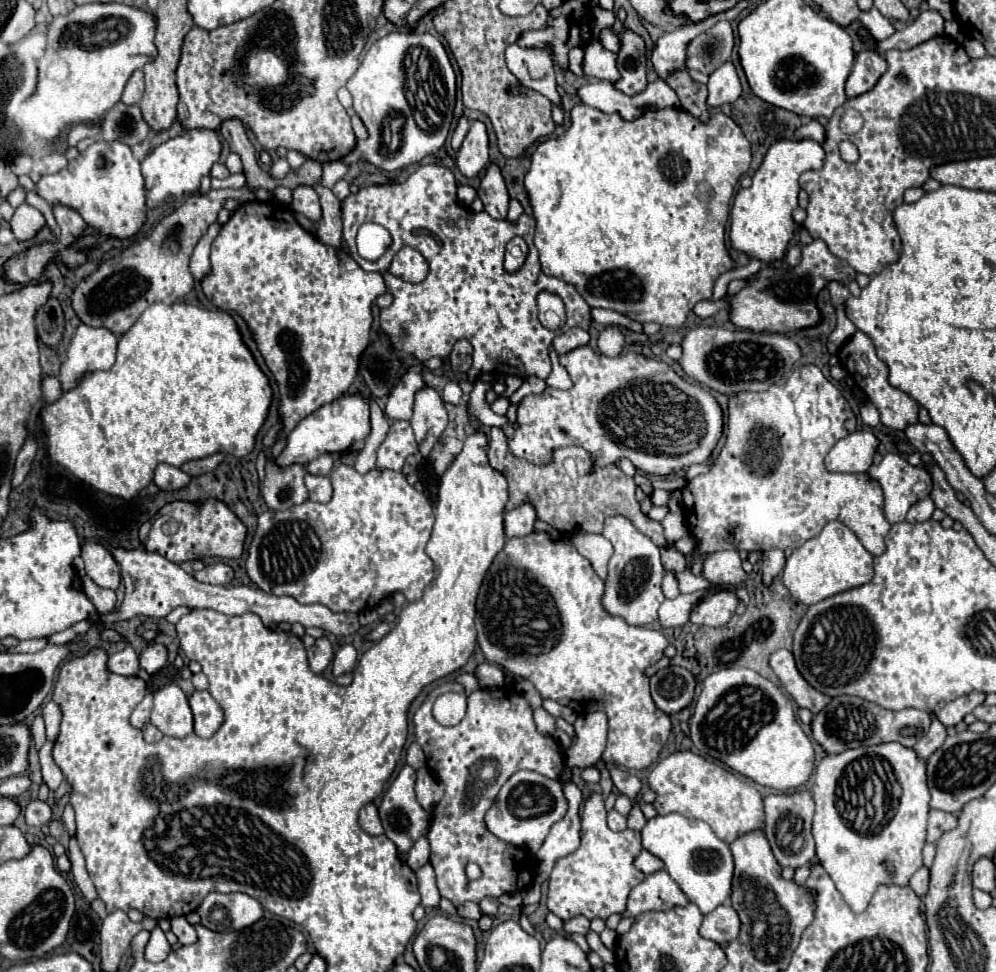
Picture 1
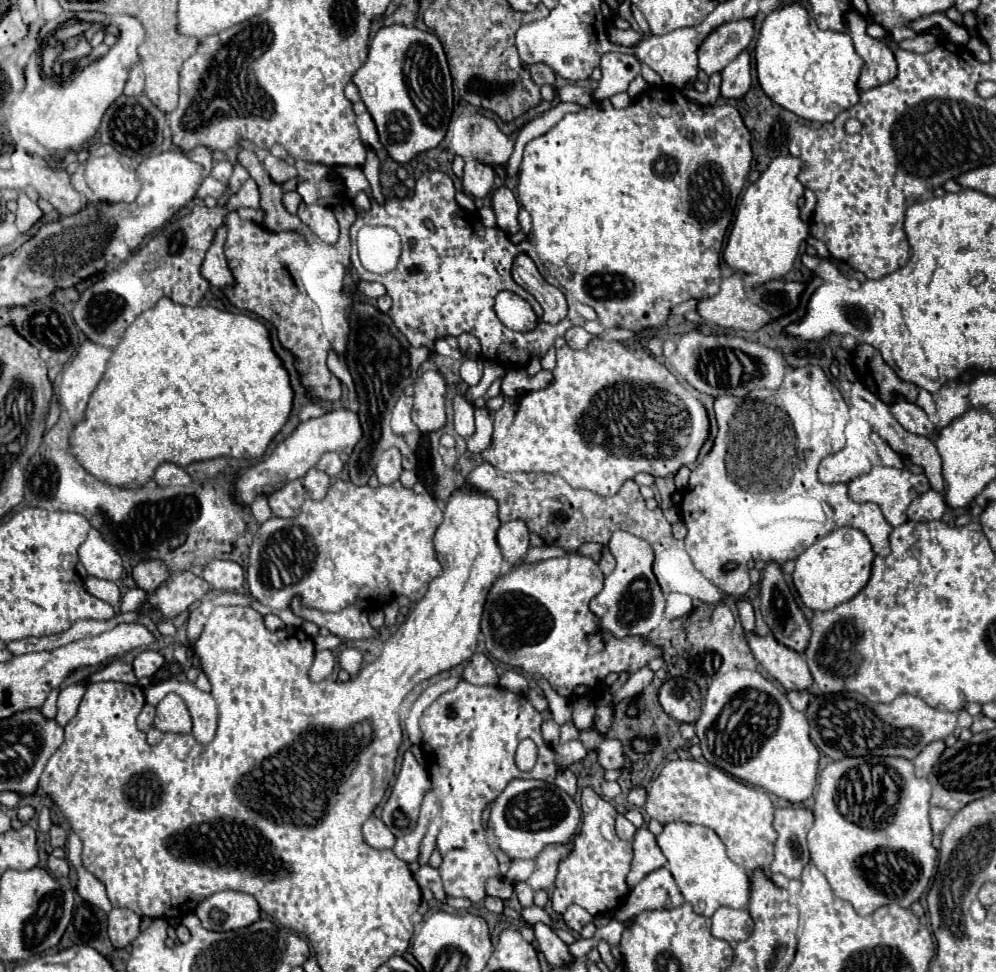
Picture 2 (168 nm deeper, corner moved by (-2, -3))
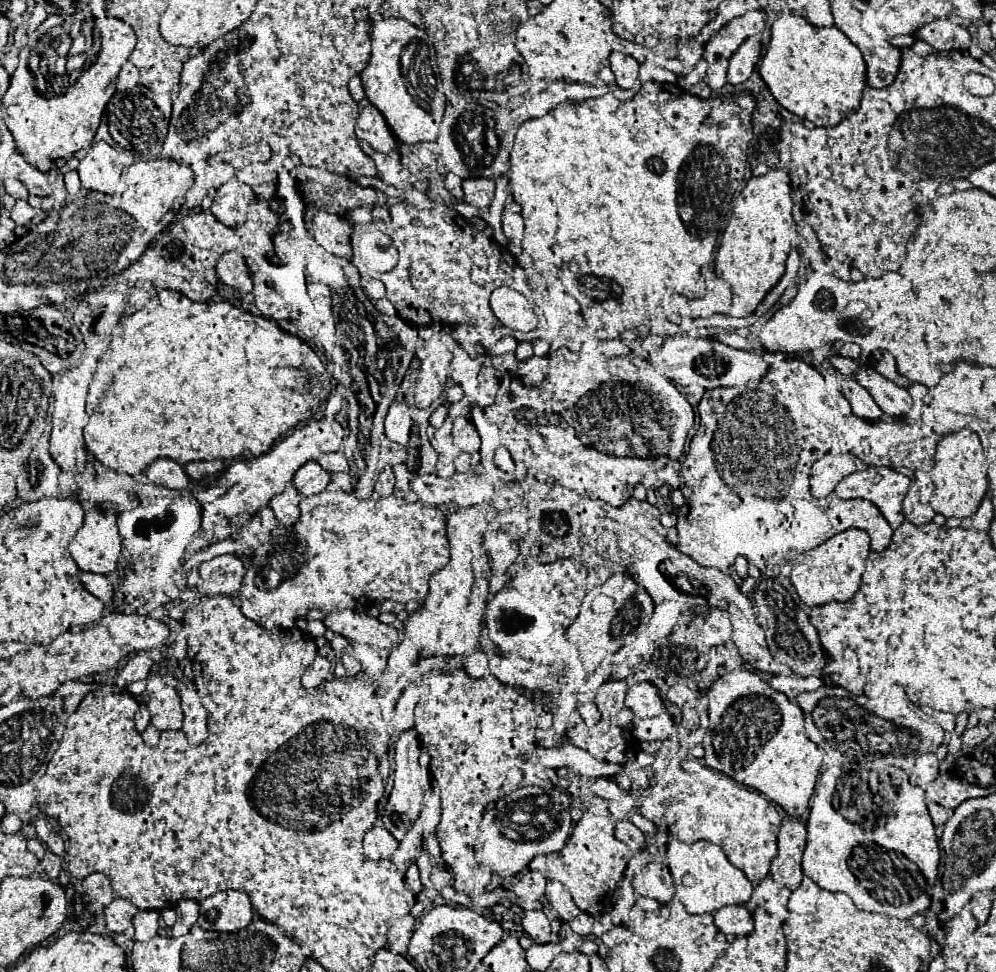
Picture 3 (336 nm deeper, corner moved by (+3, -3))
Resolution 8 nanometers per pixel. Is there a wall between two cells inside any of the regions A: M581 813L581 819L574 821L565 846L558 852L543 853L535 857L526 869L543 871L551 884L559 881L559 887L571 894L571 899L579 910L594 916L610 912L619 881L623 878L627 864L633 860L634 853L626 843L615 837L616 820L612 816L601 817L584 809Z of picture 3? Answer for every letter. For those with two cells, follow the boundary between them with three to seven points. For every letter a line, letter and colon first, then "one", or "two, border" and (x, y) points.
A: one

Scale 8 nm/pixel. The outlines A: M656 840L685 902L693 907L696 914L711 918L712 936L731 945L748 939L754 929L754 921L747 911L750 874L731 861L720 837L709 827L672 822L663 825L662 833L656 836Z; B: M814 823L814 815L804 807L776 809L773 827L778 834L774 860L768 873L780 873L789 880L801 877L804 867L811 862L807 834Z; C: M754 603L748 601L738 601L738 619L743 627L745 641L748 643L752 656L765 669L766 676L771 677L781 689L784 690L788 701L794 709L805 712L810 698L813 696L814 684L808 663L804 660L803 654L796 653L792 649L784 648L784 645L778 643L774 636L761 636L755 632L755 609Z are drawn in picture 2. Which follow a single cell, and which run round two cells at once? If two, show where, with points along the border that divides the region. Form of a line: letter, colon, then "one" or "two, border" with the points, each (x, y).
A: two, border (746, 909), (720, 906), (711, 917)
B: one
C: two, border (811, 690), (804, 688), (784, 691)

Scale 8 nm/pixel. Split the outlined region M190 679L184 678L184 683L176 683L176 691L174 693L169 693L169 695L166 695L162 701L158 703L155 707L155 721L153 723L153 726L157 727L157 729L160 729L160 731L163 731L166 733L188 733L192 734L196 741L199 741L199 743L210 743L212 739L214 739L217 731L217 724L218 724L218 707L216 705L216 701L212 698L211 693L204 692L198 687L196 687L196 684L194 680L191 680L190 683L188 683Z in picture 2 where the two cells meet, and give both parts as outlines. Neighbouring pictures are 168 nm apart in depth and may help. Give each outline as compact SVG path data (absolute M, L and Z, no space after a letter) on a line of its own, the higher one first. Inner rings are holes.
M184 678L184 683L176 683L176 691L188 707L192 718L191 734L199 743L210 743L214 739L218 724L218 707L211 693L204 692L198 687L194 680Z
M169 693L155 707L153 726L166 733L188 733L192 731L192 718L184 700L177 693Z

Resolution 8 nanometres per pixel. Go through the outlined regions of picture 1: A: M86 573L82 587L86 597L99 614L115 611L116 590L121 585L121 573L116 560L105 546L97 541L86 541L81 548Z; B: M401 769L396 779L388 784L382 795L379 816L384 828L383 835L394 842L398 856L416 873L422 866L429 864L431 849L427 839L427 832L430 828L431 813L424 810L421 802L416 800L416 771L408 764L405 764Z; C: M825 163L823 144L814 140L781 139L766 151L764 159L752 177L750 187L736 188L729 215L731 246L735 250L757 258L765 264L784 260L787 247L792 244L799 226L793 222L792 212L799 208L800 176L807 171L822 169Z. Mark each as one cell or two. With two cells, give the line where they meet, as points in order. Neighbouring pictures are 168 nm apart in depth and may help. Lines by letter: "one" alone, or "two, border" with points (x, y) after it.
A: two, border (85, 575), (100, 586), (115, 591)
B: two, border (426, 835), (422, 835), (411, 846), (405, 860)
C: one

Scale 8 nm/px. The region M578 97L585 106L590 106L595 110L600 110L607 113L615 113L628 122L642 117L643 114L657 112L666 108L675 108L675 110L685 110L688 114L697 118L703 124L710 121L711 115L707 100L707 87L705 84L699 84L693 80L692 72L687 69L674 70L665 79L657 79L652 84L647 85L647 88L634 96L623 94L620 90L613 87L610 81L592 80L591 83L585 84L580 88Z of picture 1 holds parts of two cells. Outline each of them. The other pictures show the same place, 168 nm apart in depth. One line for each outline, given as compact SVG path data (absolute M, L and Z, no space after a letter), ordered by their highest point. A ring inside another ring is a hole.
M687 69L674 70L664 82L676 92L682 109L703 124L710 121L711 115L707 100L707 87L693 80L692 72Z
M657 79L647 88L634 96L623 94L613 87L610 81L592 80L580 88L578 97L585 106L607 113L615 113L628 122L642 117L643 114L657 112L666 108L681 110L682 104L676 92Z

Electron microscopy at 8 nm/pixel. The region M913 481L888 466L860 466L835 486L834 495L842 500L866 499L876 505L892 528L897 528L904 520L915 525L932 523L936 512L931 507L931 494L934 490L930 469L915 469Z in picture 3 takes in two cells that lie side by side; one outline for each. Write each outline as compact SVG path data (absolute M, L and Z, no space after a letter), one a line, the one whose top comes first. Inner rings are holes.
M860 466L854 473L839 481L838 485L835 486L834 495L842 500L866 499L877 506L892 528L897 528L900 523L906 520L902 503L909 488L911 488L911 483L909 477L905 477L902 473L898 473L894 468L888 466Z
M915 469L911 488L902 503L906 520L915 525L932 523L936 512L931 507L931 494L934 490L930 469Z

